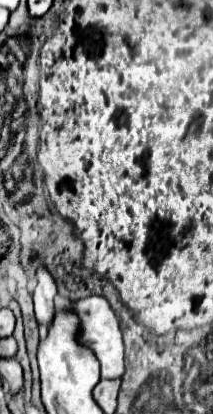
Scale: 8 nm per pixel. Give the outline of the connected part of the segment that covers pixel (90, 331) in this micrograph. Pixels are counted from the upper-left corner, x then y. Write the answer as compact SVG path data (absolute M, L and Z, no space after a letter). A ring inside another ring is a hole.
M91 295L91 297L71 303L71 309L79 317L79 341L95 353L95 357L101 365L101 377L103 379L121 377L125 371L123 369L123 337L121 337L121 329L119 329L119 323L115 319L115 313L113 313L109 301L105 297Z

